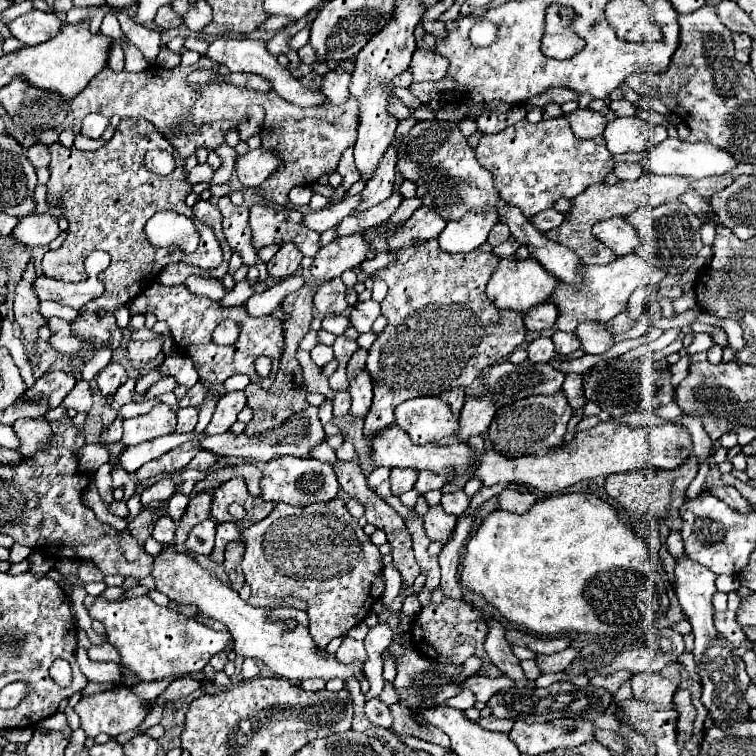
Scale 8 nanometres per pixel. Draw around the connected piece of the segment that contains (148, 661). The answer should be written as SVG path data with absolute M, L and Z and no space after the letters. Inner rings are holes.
M98 596L88 614L106 626L108 642L118 650L124 664L142 678L142 682L198 672L232 640L230 632L216 632L184 614L154 604L148 596L134 596L126 600L120 598L116 602L108 602Z

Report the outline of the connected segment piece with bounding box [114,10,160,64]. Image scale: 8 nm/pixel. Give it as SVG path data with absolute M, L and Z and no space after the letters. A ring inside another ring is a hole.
M114 10L120 26L122 26L122 32L124 36L128 36L128 40L154 64L158 52L160 52L160 32L156 30L148 30L144 26L138 28L138 24L132 22L132 18L122 12L122 10Z

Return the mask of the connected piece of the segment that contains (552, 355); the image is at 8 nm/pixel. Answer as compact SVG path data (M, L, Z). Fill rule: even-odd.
M540 336L540 338L536 338L536 340L530 342L530 346L528 346L528 358L534 364L548 364L550 360L558 358L558 352L556 352L554 342L550 338Z

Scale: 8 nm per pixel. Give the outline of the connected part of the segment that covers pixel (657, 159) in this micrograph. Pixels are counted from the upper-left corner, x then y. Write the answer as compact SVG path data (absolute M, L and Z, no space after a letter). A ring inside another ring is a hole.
M666 138L664 142L652 146L652 150L648 152L648 156L644 158L642 162L644 170L652 172L652 174L662 174L662 176L692 176L692 178L708 178L708 176L716 176L716 174L726 174L730 168L736 166L736 160L720 150L720 148L714 148L712 144L702 144L702 142L696 142L696 144L690 144L690 142L682 142L678 138Z

